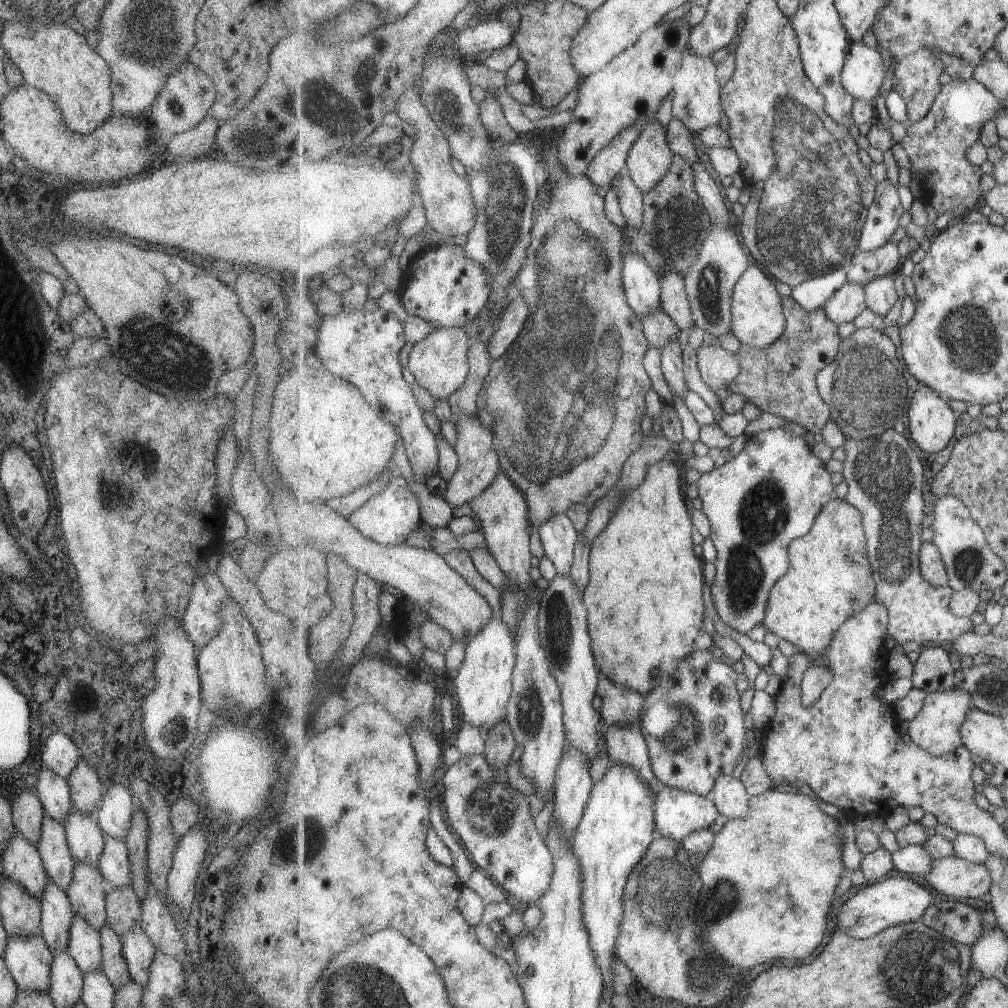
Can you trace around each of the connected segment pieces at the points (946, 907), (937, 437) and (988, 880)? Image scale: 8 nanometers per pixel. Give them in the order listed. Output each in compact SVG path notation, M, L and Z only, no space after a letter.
M937 900L921 920L955 942L971 945L983 934L983 916L977 908L957 900Z
M927 385L913 394L908 410L910 436L921 449L931 454L945 450L957 430L958 416L936 390Z
M957 856L935 859L932 871L925 879L938 892L955 898L979 899L993 886L993 876L985 863L974 863Z

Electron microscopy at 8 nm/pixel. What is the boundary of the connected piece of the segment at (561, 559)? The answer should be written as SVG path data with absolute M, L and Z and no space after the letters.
M565 514L556 515L540 526L546 556L561 575L570 575L574 563L574 552L580 534L575 530L571 518Z

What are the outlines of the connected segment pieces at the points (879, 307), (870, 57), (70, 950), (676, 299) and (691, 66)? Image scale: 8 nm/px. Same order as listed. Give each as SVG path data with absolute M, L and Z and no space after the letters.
M885 275L872 280L866 287L866 303L873 313L887 316L897 302L897 288L893 275Z
M851 43L851 58L846 58L842 83L855 98L874 102L885 82L883 54L865 44Z
M76 915L69 927L66 953L83 975L100 970L102 954L99 933Z
M677 271L659 275L662 282L662 308L674 318L680 330L695 328L685 276Z
M689 46L683 52L682 70L675 77L672 116L687 126L690 132L702 133L707 127L721 124L722 84L717 78L717 65L711 57L693 53Z

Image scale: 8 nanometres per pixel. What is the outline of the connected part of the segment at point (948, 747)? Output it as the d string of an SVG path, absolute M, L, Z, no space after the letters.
M961 687L928 694L921 712L908 724L908 734L912 742L939 756L957 750L964 744L962 724L966 721L972 706L972 694Z

